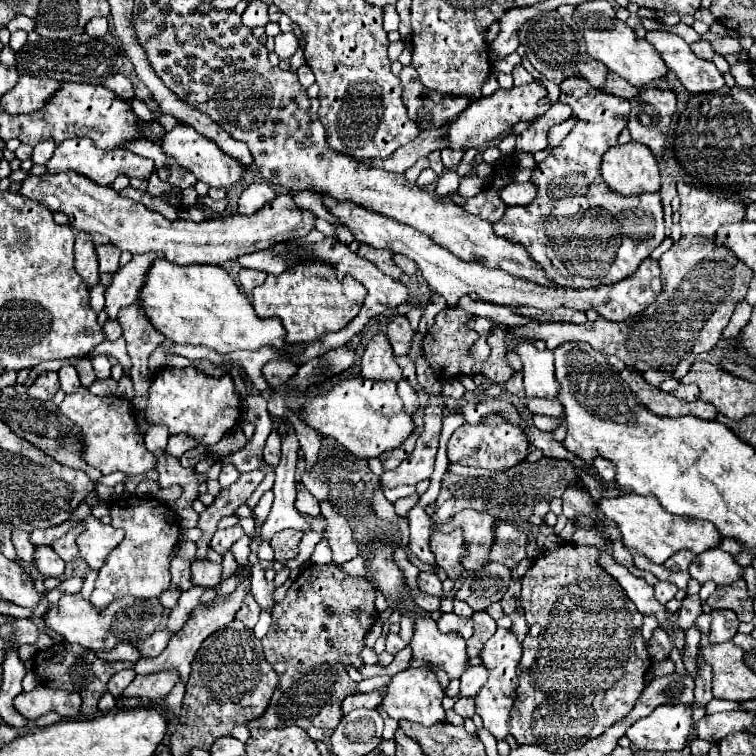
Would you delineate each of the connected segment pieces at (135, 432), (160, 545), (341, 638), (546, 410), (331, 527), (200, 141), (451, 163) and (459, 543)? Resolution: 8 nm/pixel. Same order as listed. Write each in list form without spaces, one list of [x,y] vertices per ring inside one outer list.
[[[79,388],[73,394],[67,394],[61,402],[61,414],[69,416],[83,430],[83,456],[85,462],[93,468],[99,468],[103,474],[125,472],[125,474],[145,474],[155,468],[157,458],[145,448],[143,432],[137,426],[131,404],[119,396],[93,396],[87,388]]]
[[[137,496],[121,498],[111,506],[111,526],[125,530],[125,542],[107,556],[105,566],[99,570],[91,604],[105,608],[115,598],[137,596],[157,598],[171,584],[169,560],[175,544],[179,542],[179,522],[175,512],[159,500],[143,500]]]
[[[309,564],[303,568],[297,576],[297,580],[287,590],[285,598],[273,606],[271,618],[273,624],[267,632],[267,636],[261,640],[265,658],[273,666],[273,670],[279,676],[279,684],[269,700],[267,710],[257,718],[251,720],[249,728],[285,728],[285,726],[299,726],[299,728],[327,728],[335,730],[341,722],[341,702],[357,692],[357,684],[349,678],[347,668],[361,668],[365,662],[361,660],[361,650],[365,646],[367,630],[377,620],[379,612],[375,608],[375,588],[365,580],[357,576],[349,576],[335,564]]]
[[[526,398],[527,407],[533,414],[541,414],[552,417],[560,417],[564,414],[562,404],[556,400],[548,400],[542,398]]]
[[[328,501],[320,502],[320,508],[325,518],[325,538],[329,540],[331,550],[333,550],[333,562],[343,564],[355,558],[359,550],[357,550],[357,544],[353,542],[351,528],[345,522],[345,518],[341,518]]]
[[[177,124],[173,130],[165,132],[161,138],[161,148],[167,156],[173,156],[181,168],[189,170],[191,174],[195,174],[197,180],[201,180],[213,188],[227,188],[231,184],[237,184],[245,176],[245,168],[241,168],[241,164],[237,160],[233,160],[231,156],[225,156],[217,148],[217,144],[213,144],[209,138],[205,138],[195,128],[185,126],[185,124]]]
[[[445,148],[445,150],[441,152],[441,158],[443,158],[445,168],[447,168],[447,170],[453,170],[453,168],[461,162],[463,154],[465,154],[465,150],[451,150],[451,148]]]
[[[457,528],[451,534],[433,530],[429,538],[429,548],[435,554],[435,560],[441,568],[445,568],[451,580],[459,580],[463,574],[461,558],[465,556],[465,538],[463,532]]]

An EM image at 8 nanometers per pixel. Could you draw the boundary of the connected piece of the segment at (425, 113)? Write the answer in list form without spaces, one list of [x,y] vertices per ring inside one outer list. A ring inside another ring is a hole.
[[[403,66],[399,78],[403,86],[403,104],[409,118],[415,120],[421,130],[441,128],[471,104],[469,96],[451,96],[425,88],[413,66]]]

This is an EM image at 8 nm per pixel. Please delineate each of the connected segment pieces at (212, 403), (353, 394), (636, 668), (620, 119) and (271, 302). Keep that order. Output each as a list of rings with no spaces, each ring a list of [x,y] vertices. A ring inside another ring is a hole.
[[[193,366],[161,368],[161,372],[153,376],[149,388],[147,420],[153,424],[167,424],[169,434],[185,432],[189,436],[195,436],[203,446],[211,446],[239,424],[239,402],[239,394],[235,392],[233,378],[229,374],[213,378]]]
[[[367,378],[341,380],[333,390],[311,400],[303,412],[307,424],[323,436],[335,438],[355,458],[373,458],[399,448],[415,430],[411,414],[405,412],[397,394],[397,382],[377,382]]]
[[[561,544],[555,552],[549,554],[539,554],[529,572],[523,576],[523,592],[521,592],[521,606],[527,618],[527,626],[539,624],[541,626],[541,634],[537,638],[533,636],[525,636],[525,640],[521,642],[523,646],[523,658],[519,662],[519,686],[517,686],[517,698],[515,704],[511,708],[511,736],[517,740],[517,744],[537,744],[543,746],[549,752],[569,752],[569,750],[577,750],[581,748],[587,740],[601,736],[601,732],[605,732],[609,726],[613,726],[615,722],[623,720],[635,700],[641,696],[643,688],[645,688],[645,672],[651,666],[645,642],[641,638],[641,624],[643,624],[643,616],[641,612],[637,612],[637,608],[633,608],[633,602],[625,596],[623,588],[617,584],[617,580],[613,580],[599,564],[599,550],[593,546],[573,546],[573,544]]]
[[[567,78],[561,82],[559,102],[571,106],[575,118],[573,130],[563,138],[559,146],[549,152],[543,162],[535,166],[533,176],[529,180],[537,188],[535,200],[525,206],[507,206],[503,218],[493,224],[493,232],[499,238],[525,246],[531,260],[539,264],[545,270],[547,280],[555,282],[557,286],[595,288],[615,284],[631,276],[639,268],[639,264],[649,258],[649,254],[663,242],[665,226],[661,196],[649,192],[639,196],[621,196],[613,192],[599,174],[603,154],[617,144],[617,136],[627,126],[631,110],[629,100],[607,92],[597,92],[581,78]]]
[[[305,260],[287,272],[273,276],[253,290],[253,308],[259,318],[279,316],[291,342],[313,342],[325,332],[339,332],[345,328],[361,310],[367,290],[361,282],[353,278],[337,280],[333,266],[321,260]]]

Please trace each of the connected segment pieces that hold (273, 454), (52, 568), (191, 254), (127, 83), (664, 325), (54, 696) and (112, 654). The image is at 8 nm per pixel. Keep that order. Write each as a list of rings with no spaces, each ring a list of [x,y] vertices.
[[[273,430],[267,438],[267,444],[265,444],[265,450],[263,450],[263,456],[265,456],[265,462],[271,464],[271,466],[277,466],[279,464],[279,456],[281,456],[281,438],[279,438],[279,432]]]
[[[35,546],[35,564],[43,576],[61,576],[65,562],[53,552],[51,546]]]
[[[73,172],[61,174],[43,174],[29,176],[21,182],[23,196],[45,204],[51,212],[65,212],[69,216],[69,224],[75,230],[83,232],[99,232],[111,238],[111,242],[119,250],[127,250],[131,254],[145,252],[163,252],[167,260],[173,264],[223,264],[227,260],[235,260],[243,254],[259,252],[273,248],[275,244],[289,242],[301,236],[307,236],[315,228],[315,214],[311,210],[303,210],[293,202],[291,194],[281,194],[273,202],[265,204],[261,212],[253,216],[229,214],[215,220],[189,222],[189,220],[167,220],[157,212],[149,212],[143,204],[133,202],[131,198],[119,196],[113,188],[101,188],[97,184],[89,184],[89,180],[81,180],[81,176],[73,176]]]
[[[115,74],[115,76],[111,76],[109,80],[105,80],[105,88],[109,88],[109,90],[113,90],[119,98],[123,98],[123,100],[131,100],[133,98],[133,84],[131,84],[131,80],[127,78],[127,76],[123,76],[123,74]]]
[[[687,182],[677,184],[677,194],[681,198],[681,240],[675,242],[661,258],[661,284],[663,290],[645,310],[635,318],[625,322],[609,322],[605,318],[597,318],[595,322],[585,324],[561,324],[561,322],[529,322],[523,326],[507,328],[513,332],[517,340],[543,340],[549,350],[555,350],[563,342],[589,342],[597,352],[605,356],[615,354],[629,368],[637,370],[659,370],[673,368],[681,358],[689,354],[709,352],[719,340],[723,328],[729,324],[737,302],[741,302],[747,294],[749,280],[753,270],[741,264],[737,256],[715,244],[719,228],[723,224],[743,222],[745,220],[745,204],[739,200],[719,198],[705,190],[699,190]]]
[[[37,686],[31,692],[23,692],[15,698],[15,708],[27,720],[35,720],[47,712],[57,712],[63,718],[73,718],[79,714],[81,696],[77,692],[53,690],[47,686]]]
[[[117,644],[117,648],[109,650],[109,652],[95,652],[97,658],[107,660],[107,662],[115,662],[115,660],[127,660],[127,662],[135,662],[139,656],[137,648],[131,644]]]

